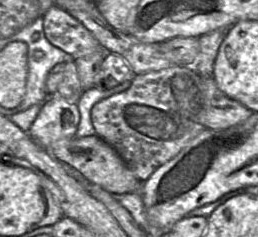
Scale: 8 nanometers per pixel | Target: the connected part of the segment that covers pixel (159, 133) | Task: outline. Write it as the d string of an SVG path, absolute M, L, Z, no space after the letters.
M173 65L134 75L127 90L92 107L91 120L96 134L112 146L134 176L144 182L205 129L199 122L201 108L200 76L192 66Z

